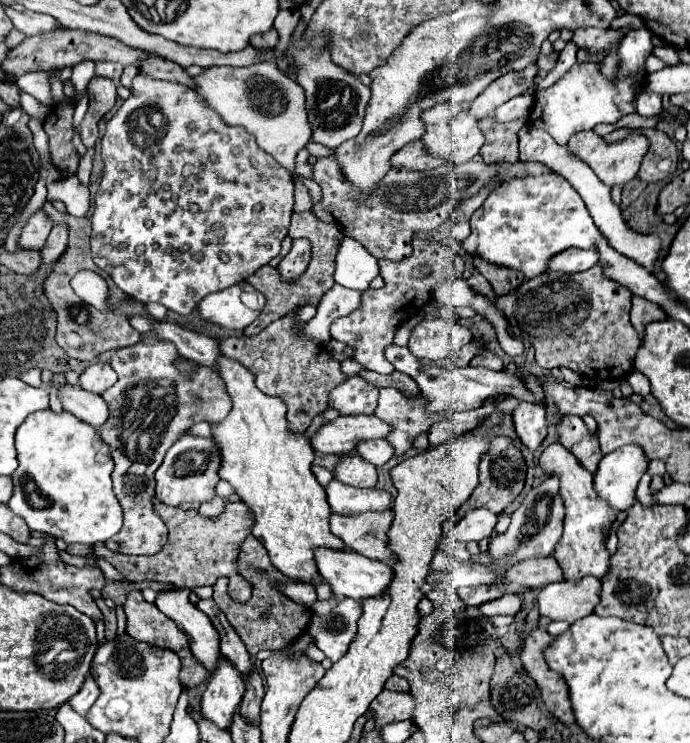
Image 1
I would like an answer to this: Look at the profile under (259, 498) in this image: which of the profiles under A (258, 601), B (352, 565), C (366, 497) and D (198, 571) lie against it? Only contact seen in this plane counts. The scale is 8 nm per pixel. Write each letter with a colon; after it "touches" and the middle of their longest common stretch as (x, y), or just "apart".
A: touches (269, 557)
B: touches (315, 560)
C: touches (327, 501)
D: touches (251, 513)

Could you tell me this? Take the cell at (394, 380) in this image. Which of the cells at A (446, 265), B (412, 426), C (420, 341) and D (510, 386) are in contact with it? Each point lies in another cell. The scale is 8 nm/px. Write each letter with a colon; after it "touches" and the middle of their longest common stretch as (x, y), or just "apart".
A: touches (379, 372)
B: touches (400, 390)
C: apart
D: touches (411, 377)

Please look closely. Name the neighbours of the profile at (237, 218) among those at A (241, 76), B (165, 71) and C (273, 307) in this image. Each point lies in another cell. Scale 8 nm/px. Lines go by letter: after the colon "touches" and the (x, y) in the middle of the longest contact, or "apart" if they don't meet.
A: touches (247, 131)
B: touches (167, 80)
C: touches (257, 270)

